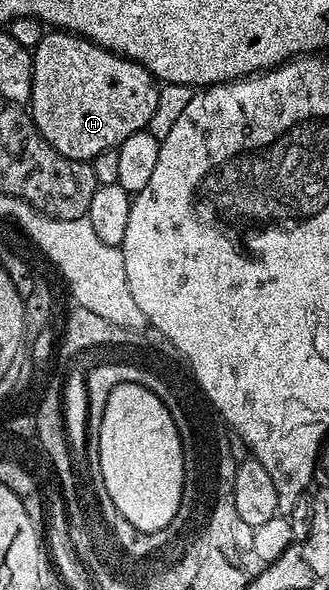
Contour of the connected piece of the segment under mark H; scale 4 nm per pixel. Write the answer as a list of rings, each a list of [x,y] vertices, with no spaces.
[[[63,30],[45,31],[42,42],[38,42],[38,46],[32,49],[32,98],[30,101],[30,115],[36,124],[36,129],[42,134],[42,138],[46,138],[46,142],[50,142],[50,146],[54,146],[54,150],[61,152],[66,158],[91,162],[95,156],[102,154],[102,150],[117,149],[126,138],[130,138],[130,134],[145,131],[149,122],[151,122],[151,115],[154,114],[158,103],[159,92],[160,89],[156,77],[151,76],[137,60],[127,60],[125,56],[120,56],[117,52],[106,50],[102,46],[98,46],[81,36],[75,36],[72,32]]]

